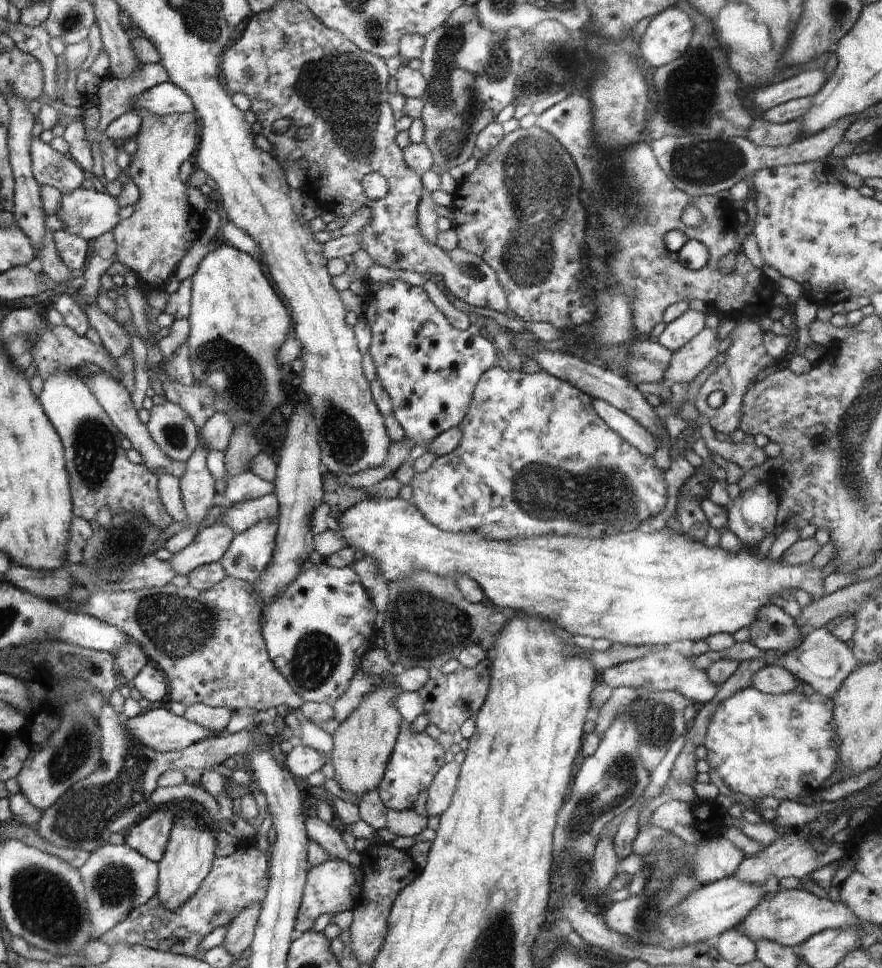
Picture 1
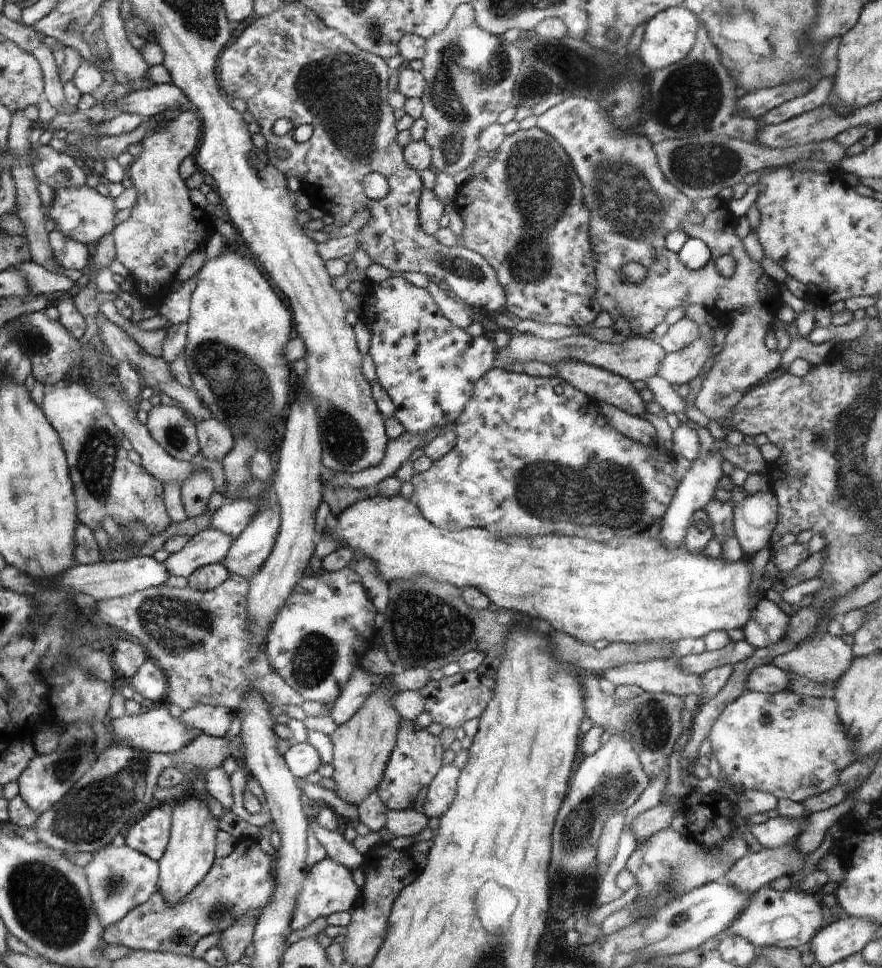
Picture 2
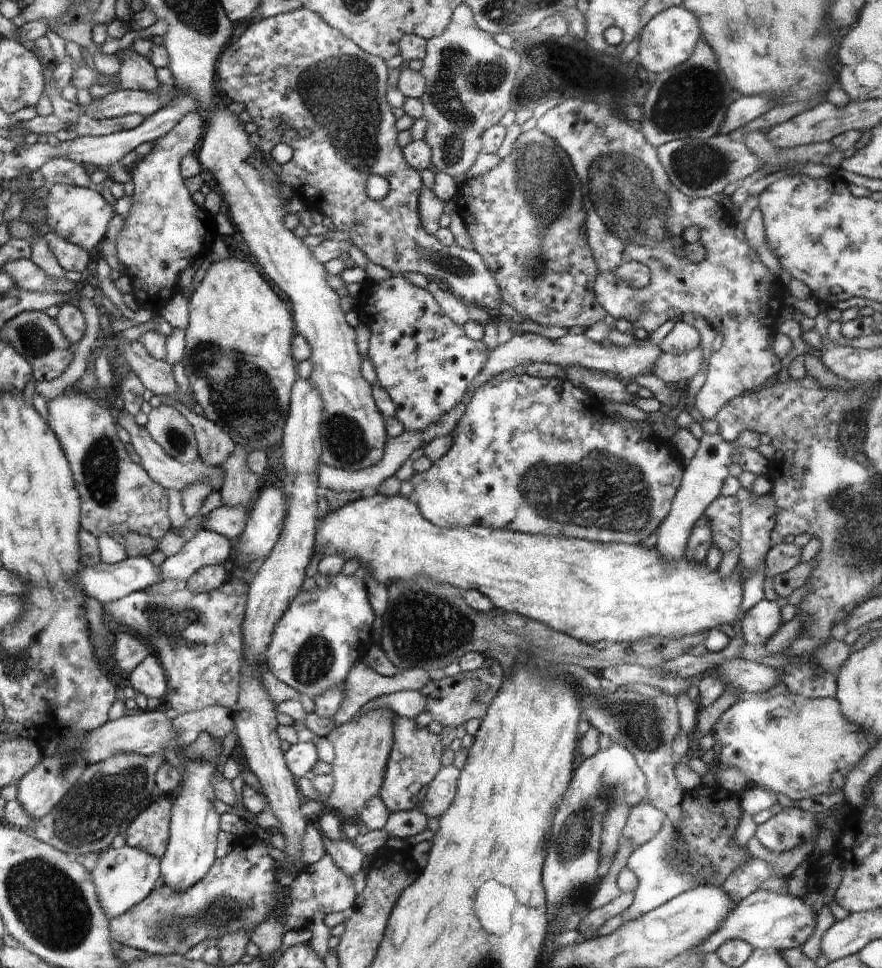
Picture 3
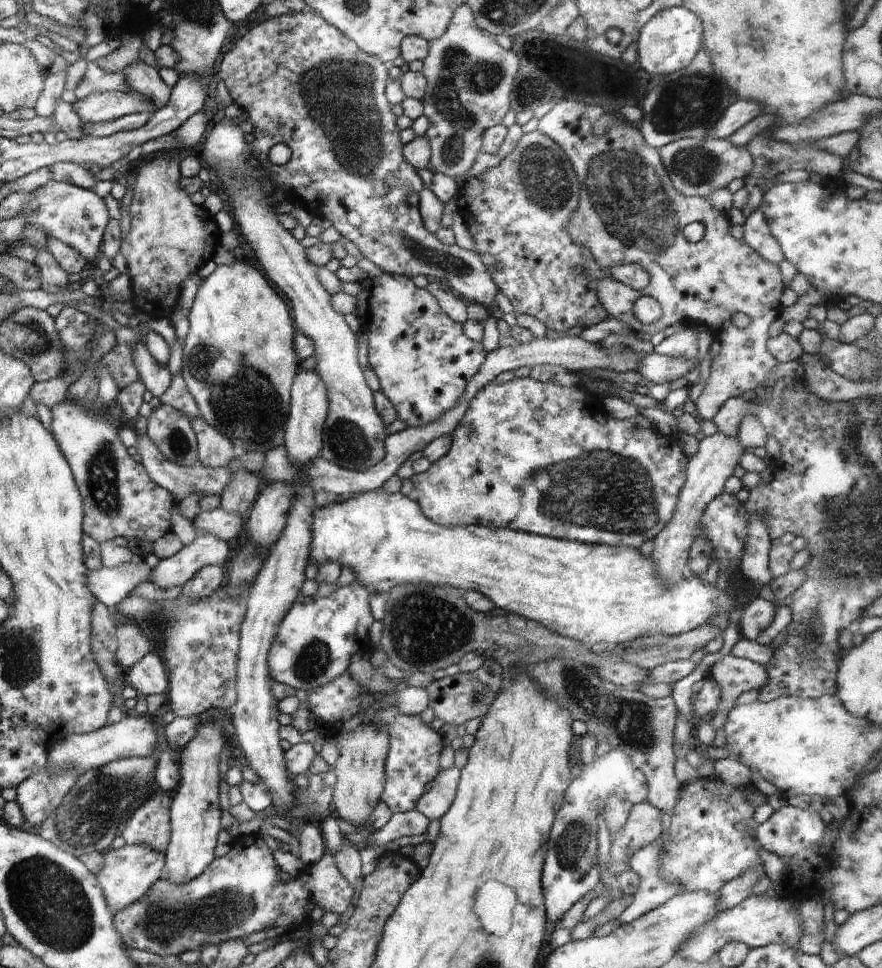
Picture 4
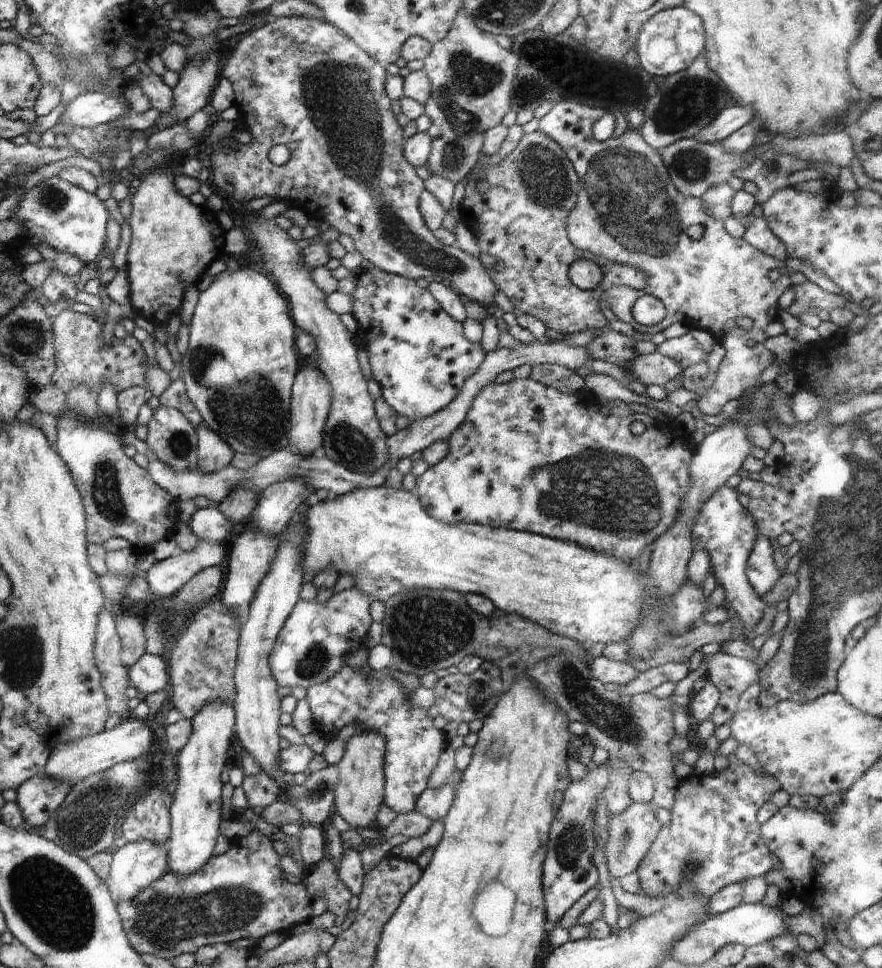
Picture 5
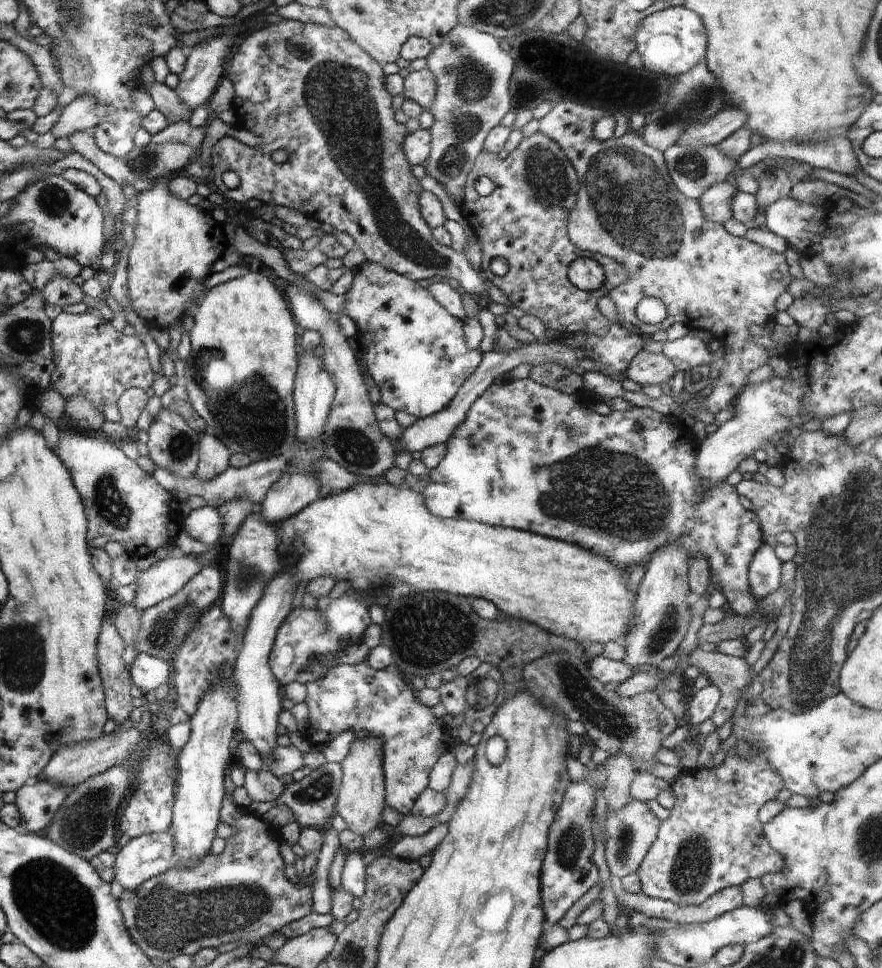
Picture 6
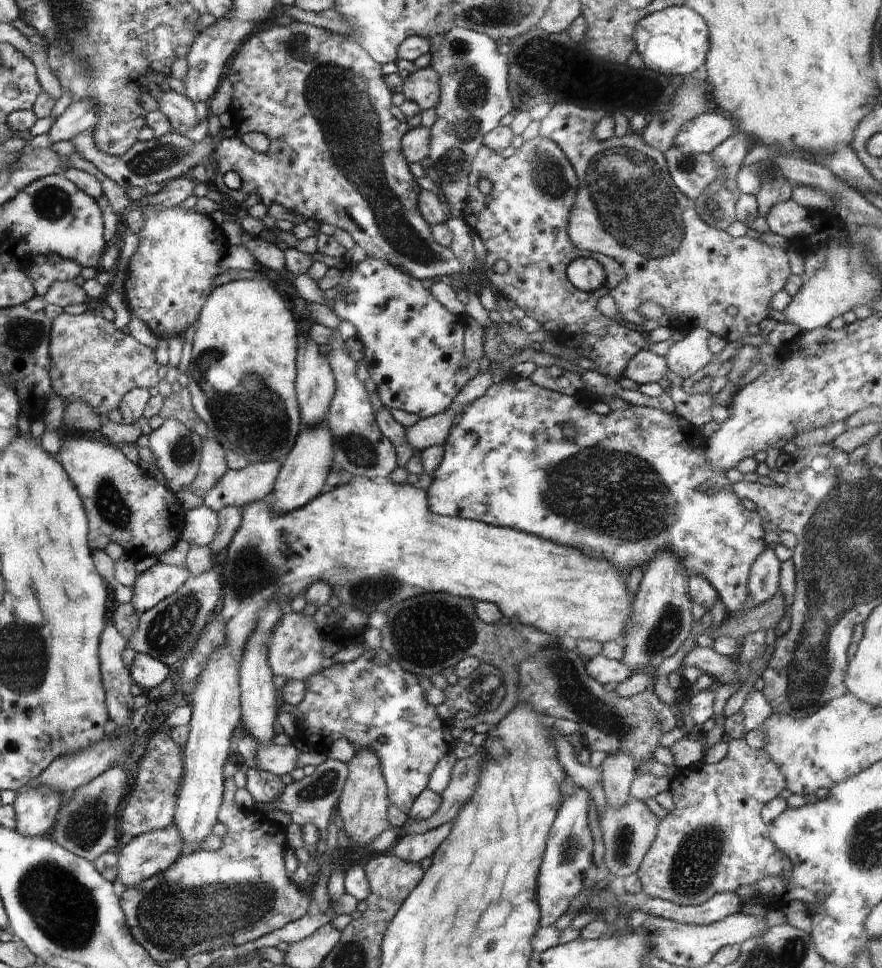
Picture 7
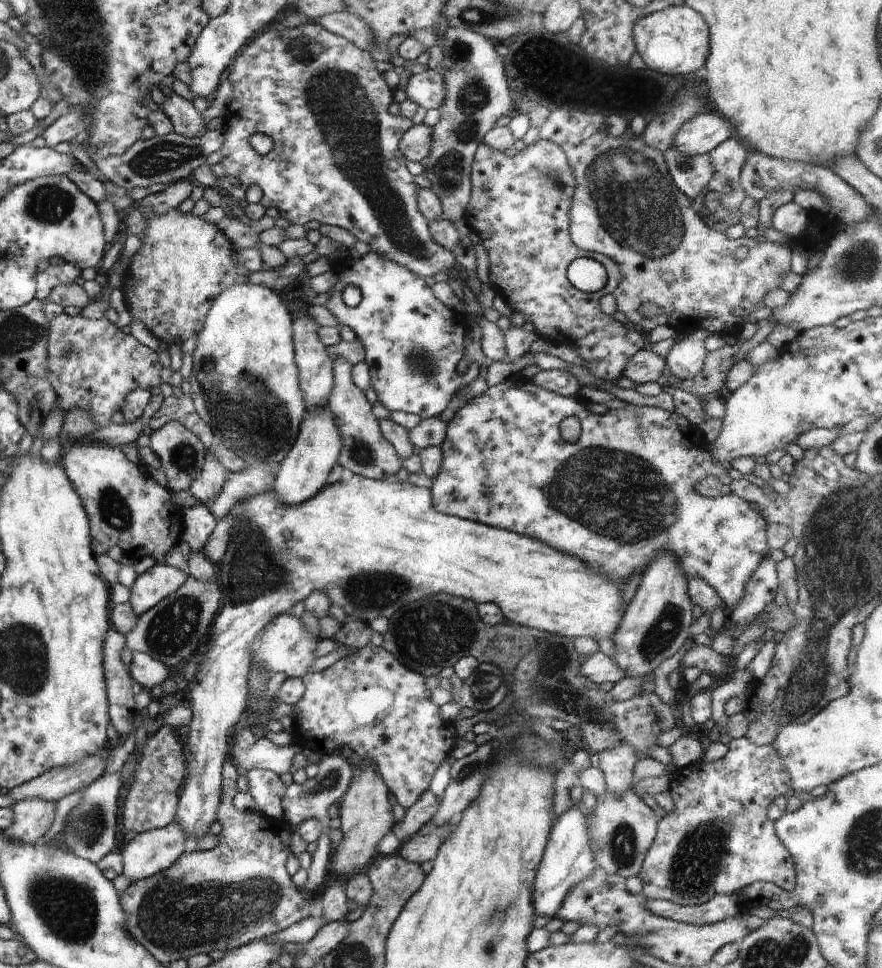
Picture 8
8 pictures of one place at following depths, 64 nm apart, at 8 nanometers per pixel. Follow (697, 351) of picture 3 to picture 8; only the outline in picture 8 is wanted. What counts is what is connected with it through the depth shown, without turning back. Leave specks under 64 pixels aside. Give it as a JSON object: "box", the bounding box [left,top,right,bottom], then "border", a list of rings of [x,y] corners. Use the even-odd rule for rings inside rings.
{"box":[623,349,666,385],"border":[[[641,349],[626,364],[623,376],[637,385],[646,382],[657,382],[666,370],[666,362],[652,350]]]}

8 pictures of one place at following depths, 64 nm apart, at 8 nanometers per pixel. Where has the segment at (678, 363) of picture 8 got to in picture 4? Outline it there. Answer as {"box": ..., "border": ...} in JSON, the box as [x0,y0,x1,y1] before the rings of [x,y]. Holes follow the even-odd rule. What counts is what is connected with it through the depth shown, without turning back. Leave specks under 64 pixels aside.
{"box":[654,324,698,360],"border":[[[685,324],[682,330],[678,330],[676,334],[668,336],[656,345],[654,352],[672,358],[684,358],[684,360],[696,358],[698,355],[698,336],[694,331],[694,327]]]}

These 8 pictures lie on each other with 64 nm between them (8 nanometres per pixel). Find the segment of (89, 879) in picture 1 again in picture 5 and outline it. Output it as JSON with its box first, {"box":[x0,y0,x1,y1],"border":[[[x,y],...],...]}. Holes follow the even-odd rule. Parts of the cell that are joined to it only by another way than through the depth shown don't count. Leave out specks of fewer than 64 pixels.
{"box":[105,840,168,904],"border":[[[152,840],[128,842],[121,848],[113,850],[112,854],[110,874],[105,882],[117,904],[119,901],[138,896],[168,870],[168,848],[164,842],[152,842]]]}

